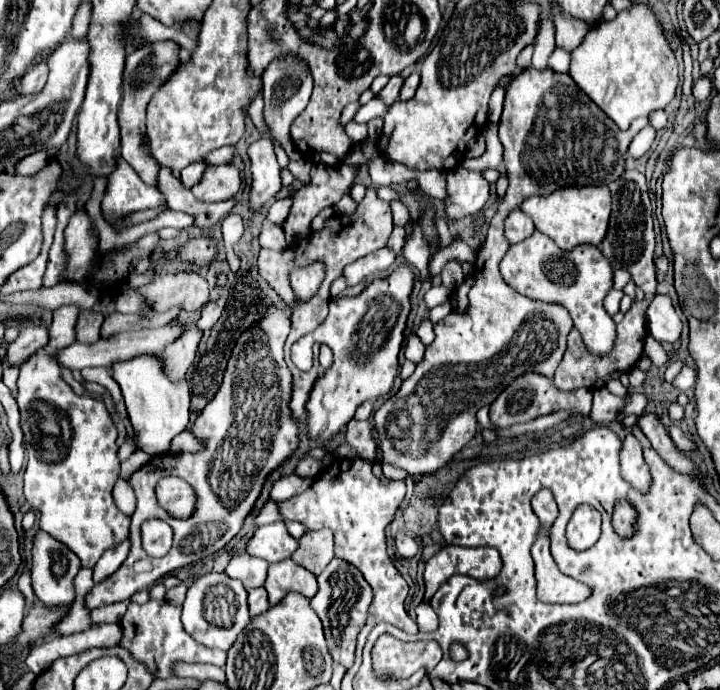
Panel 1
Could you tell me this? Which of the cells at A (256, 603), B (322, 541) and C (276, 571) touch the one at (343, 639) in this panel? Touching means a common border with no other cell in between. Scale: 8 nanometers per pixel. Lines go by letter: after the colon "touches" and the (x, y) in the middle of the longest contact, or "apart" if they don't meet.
A: apart
B: touches (326, 566)
C: touches (317, 588)

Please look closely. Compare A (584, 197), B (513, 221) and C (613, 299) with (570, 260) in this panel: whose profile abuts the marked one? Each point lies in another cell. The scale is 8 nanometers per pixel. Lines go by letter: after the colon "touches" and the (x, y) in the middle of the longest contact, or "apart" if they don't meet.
A: touches (564, 248)
B: touches (525, 238)
C: touches (603, 304)

